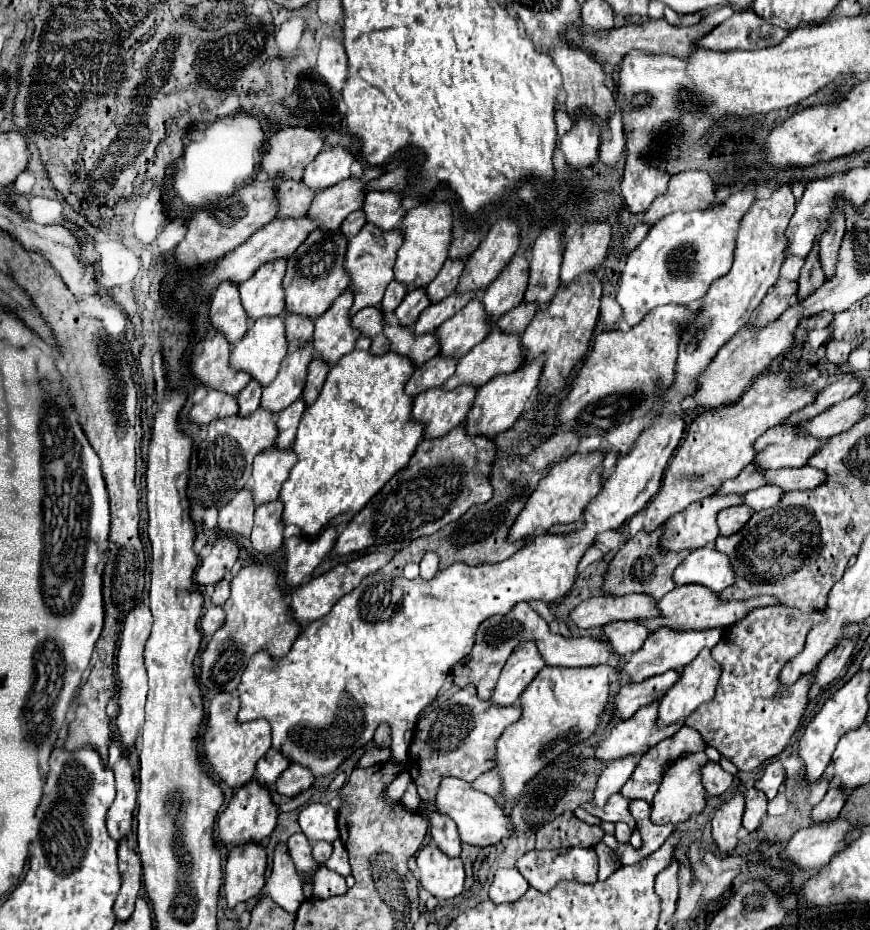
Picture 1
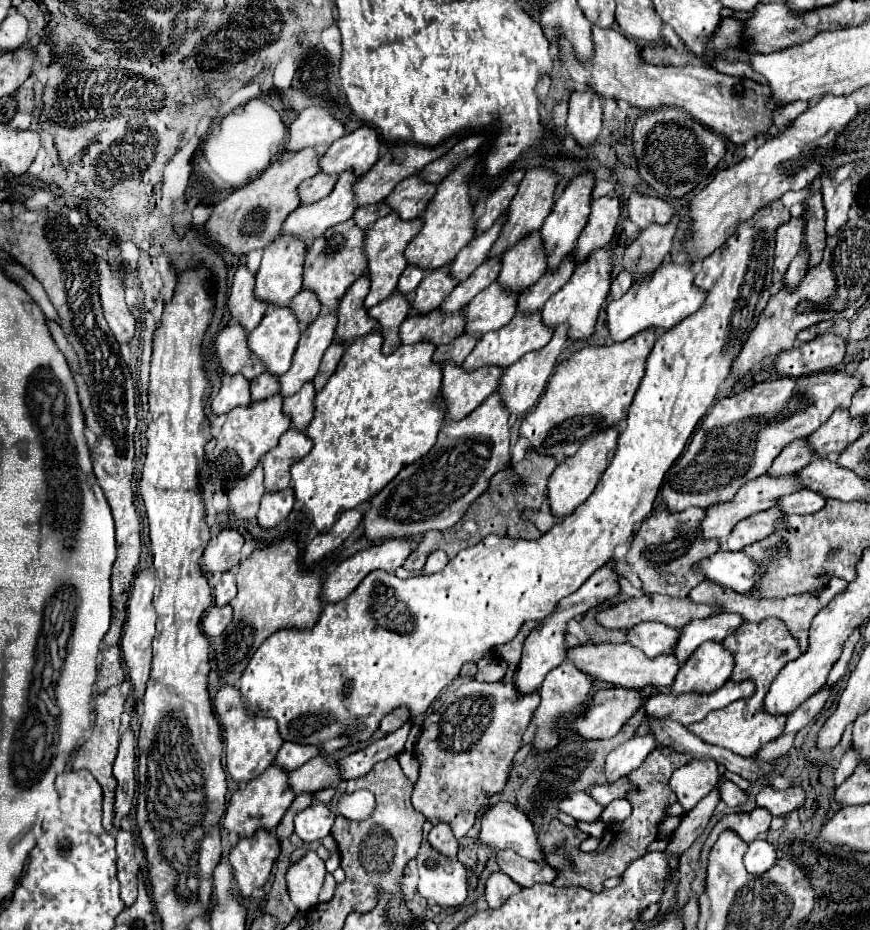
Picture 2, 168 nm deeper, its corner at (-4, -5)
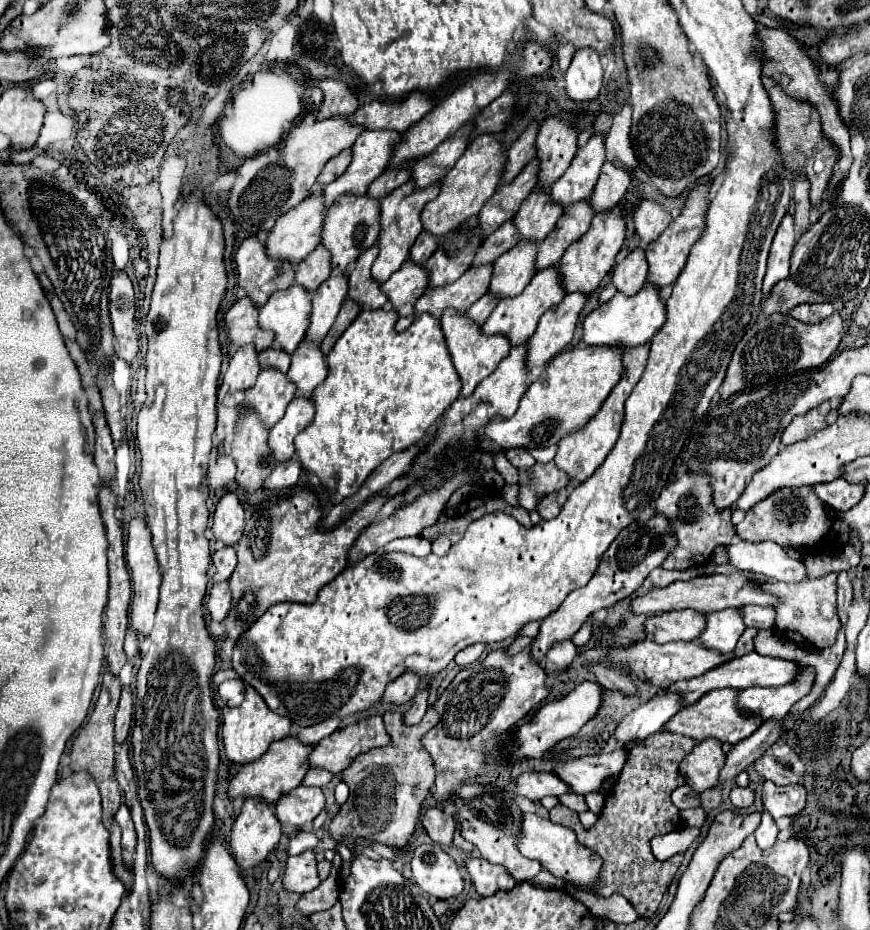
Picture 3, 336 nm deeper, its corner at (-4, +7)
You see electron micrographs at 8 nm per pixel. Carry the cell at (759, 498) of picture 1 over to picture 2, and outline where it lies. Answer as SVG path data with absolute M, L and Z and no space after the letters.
M801 489L797 493L791 493L783 499L779 499L779 509L785 511L787 515L805 515L805 513L815 513L819 511L821 507L825 507L827 503L827 497L817 493L817 491L807 491L807 489Z

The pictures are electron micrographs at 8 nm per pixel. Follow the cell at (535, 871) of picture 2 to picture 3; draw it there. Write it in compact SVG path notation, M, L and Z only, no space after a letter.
M471 781L471 783L465 783L465 785L459 787L459 791L453 797L453 803L459 807L457 821L463 827L461 835L479 849L481 857L485 857L493 865L503 865L517 881L533 879L535 875L539 875L539 871L543 869L541 863L535 861L535 859L527 859L515 847L513 835L517 833L517 827L519 827L519 821L521 821L521 809L505 793L505 789L493 787L491 783Z

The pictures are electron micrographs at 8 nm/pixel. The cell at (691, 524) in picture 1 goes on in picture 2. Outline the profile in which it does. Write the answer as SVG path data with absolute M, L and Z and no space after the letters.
M765 473L759 479L749 481L737 491L733 501L713 505L713 507L707 509L707 517L703 519L703 537L707 537L707 539L727 537L741 519L747 519L749 515L755 515L755 513L767 511L771 507L777 507L777 499L781 499L781 497L793 493L793 491L799 491L799 489L805 489L805 485L797 479L797 473L791 473L791 475L785 475L785 477L773 477L773 475Z

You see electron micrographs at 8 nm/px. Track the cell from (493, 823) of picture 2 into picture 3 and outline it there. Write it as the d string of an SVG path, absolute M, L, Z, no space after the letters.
M523 813L521 829L517 833L517 847L525 857L541 861L541 865L547 871L551 871L555 877L567 879L567 881L575 883L577 887L583 887L583 889L595 887L597 873L601 869L601 857L597 853L589 851L587 847L583 847L577 841L575 833L569 831L567 827L557 825L553 821L547 821L547 819L541 819L535 813Z

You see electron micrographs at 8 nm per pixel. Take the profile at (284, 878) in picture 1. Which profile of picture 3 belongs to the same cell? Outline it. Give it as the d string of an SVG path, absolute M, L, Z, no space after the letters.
M309 769L307 775L305 775L305 779L303 779L303 785L305 785L305 787L323 787L323 785L327 785L331 779L333 779L333 775L329 775L327 771Z

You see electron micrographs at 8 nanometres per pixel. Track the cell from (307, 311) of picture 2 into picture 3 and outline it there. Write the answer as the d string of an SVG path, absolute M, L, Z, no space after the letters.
M317 245L317 249L309 255L309 259L305 259L305 263L301 263L301 267L297 267L295 283L313 293L319 289L319 285L323 281L329 279L329 275L331 275L329 253L325 251L325 247Z

